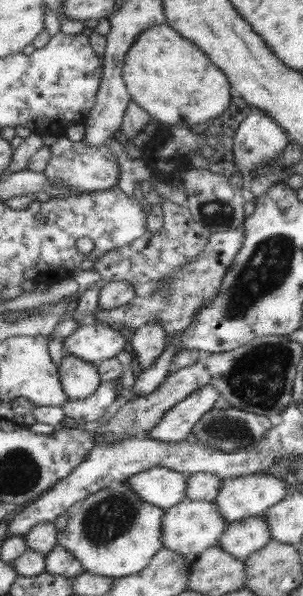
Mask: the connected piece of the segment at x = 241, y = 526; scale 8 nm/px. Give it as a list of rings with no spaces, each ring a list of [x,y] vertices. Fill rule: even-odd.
[[[260,515],[229,522],[218,546],[236,558],[245,559],[252,552],[264,548],[268,541],[271,541],[268,522]]]

